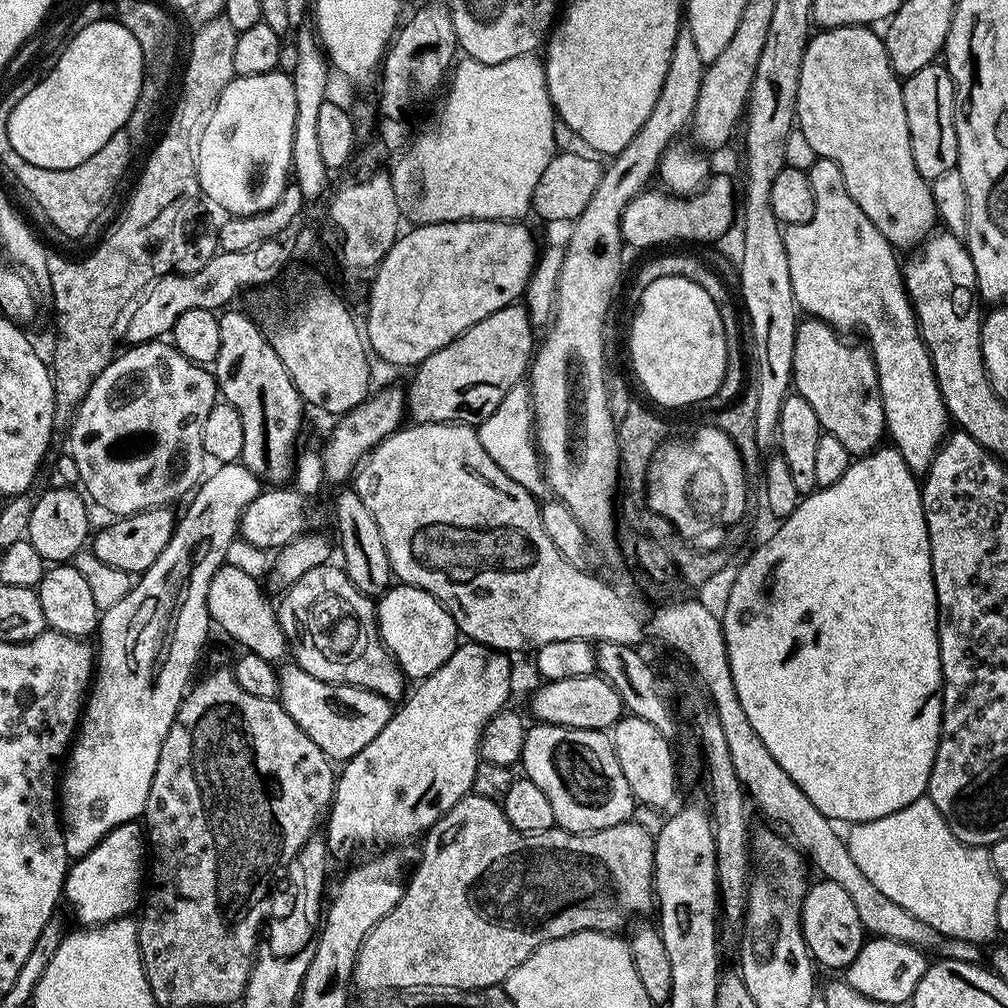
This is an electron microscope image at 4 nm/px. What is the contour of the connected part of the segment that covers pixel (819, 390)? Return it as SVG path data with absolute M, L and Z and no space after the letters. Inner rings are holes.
M808 318L797 323L792 383L795 395L806 398L814 414L818 414L821 429L838 438L853 458L859 458L875 452L881 447L880 439L885 439L884 403L872 353L863 343L847 344L844 340L821 320Z

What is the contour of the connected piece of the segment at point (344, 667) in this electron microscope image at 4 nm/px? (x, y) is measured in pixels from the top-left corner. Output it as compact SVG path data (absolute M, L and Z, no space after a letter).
M329 562L322 566L314 566L314 570L306 570L298 582L294 582L278 600L276 617L280 620L282 630L288 639L290 656L294 663L306 674L314 674L314 678L322 678L322 682L331 684L349 684L370 690L382 698L396 702L405 695L406 677L404 671L396 664L396 659L388 652L382 642L380 629L376 627L374 604L368 596L355 588L343 567Z

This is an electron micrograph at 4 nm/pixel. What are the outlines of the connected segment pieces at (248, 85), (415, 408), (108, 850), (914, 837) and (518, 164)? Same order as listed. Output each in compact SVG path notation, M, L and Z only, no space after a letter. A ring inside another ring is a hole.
M282 71L233 76L222 90L210 114L210 122L206 122L206 130L196 155L196 177L201 193L229 217L262 214L279 202L290 183L296 107L291 75Z
M520 302L482 318L482 322L474 322L454 342L442 346L442 350L434 350L430 358L415 365L412 385L406 388L407 415L418 424L479 426L527 375L534 355L532 335L530 314Z
M133 822L123 824L114 830L110 830L110 834L106 834L100 839L100 844L94 846L94 850L90 850L84 856L79 857L69 867L68 876L64 879L63 895L66 900L72 903L72 912L81 921L84 926L95 926L98 924L108 924L112 920L119 920L127 917L128 912L141 899L140 887L146 884L146 832L139 823Z
M925 794L919 796L910 806L902 806L894 814L886 814L882 818L862 820L851 825L846 832L850 858L858 865L858 870L866 874L866 878L877 890L882 890L886 898L898 902L902 910L910 910L914 918L926 922L926 926L934 926L950 940L965 940L971 944L987 945L987 940L998 936L997 905L1002 885L998 874L994 874L994 866L990 866L988 848L975 844L963 844L950 830L946 818L934 806L934 802Z
M533 53L518 55L517 58L507 59L500 63L480 63L472 57L463 57L457 61L453 69L448 87L448 94L438 125L434 129L420 133L409 143L409 146L396 158L393 168L389 169L394 200L397 203L401 219L410 226L441 224L442 222L460 220L504 220L519 221L525 213L531 211L532 196L542 173L553 160L557 150L554 144L553 122L556 119L555 108L549 98L546 86L545 70L541 59ZM418 180L424 190L424 200L418 200Z

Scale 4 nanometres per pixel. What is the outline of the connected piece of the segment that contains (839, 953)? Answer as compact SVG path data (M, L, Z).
M823 878L817 879L804 893L804 903L800 906L800 928L804 932L804 941L808 943L808 951L817 965L825 964L828 968L843 970L858 958L866 939L866 933L862 926L862 918L858 918L858 909L854 902L850 902L850 894L838 886L838 882L830 882Z

